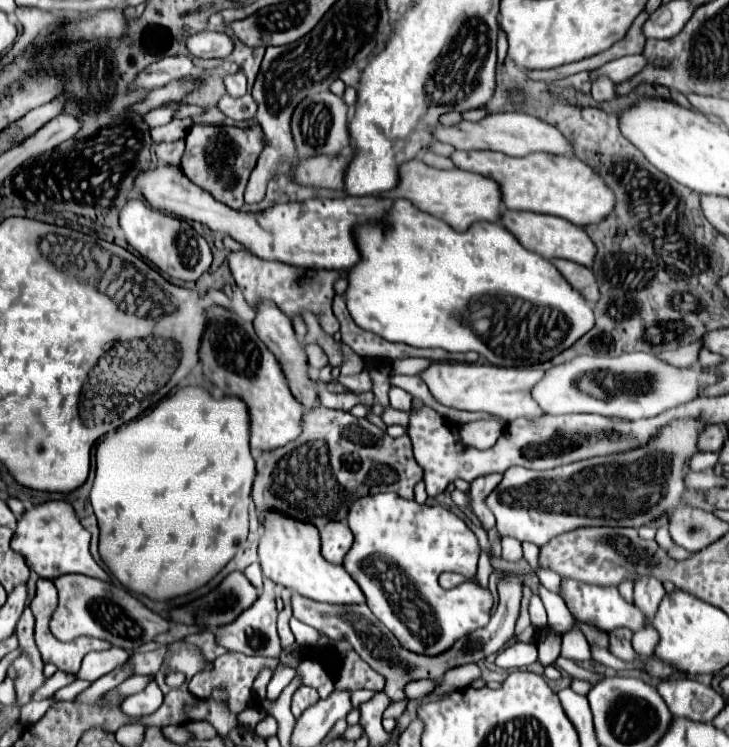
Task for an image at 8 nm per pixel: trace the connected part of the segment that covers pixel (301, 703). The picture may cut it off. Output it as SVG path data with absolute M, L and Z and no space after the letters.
M301 686L301 689L293 695L293 705L291 705L291 711L295 717L301 715L301 711L307 707L307 705L313 705L313 701L319 699L319 693L314 688L307 686Z

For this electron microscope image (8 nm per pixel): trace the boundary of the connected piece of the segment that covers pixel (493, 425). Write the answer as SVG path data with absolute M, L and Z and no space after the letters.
M481 419L473 423L459 425L459 435L465 445L477 447L477 449L489 449L505 431L505 425L497 419Z

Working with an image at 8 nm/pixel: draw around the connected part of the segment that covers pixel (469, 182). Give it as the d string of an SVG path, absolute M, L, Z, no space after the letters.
M419 159L401 165L399 187L389 193L383 193L381 197L391 197L391 199L405 197L413 201L415 207L419 207L421 211L429 215L433 213L435 217L449 223L455 231L467 231L477 221L499 221L503 209L501 189L493 179L463 169L449 169L449 171L433 169Z

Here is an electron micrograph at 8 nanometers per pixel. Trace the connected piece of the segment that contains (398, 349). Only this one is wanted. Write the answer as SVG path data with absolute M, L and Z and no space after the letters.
M335 295L333 313L341 323L341 341L347 343L363 359L371 359L379 363L387 363L391 359L405 359L405 357L425 357L431 361L451 361L451 363L477 363L479 359L477 353L449 353L441 349L415 349L405 343L389 343L377 337L375 333L357 327L357 323L351 319L347 311L343 295Z

